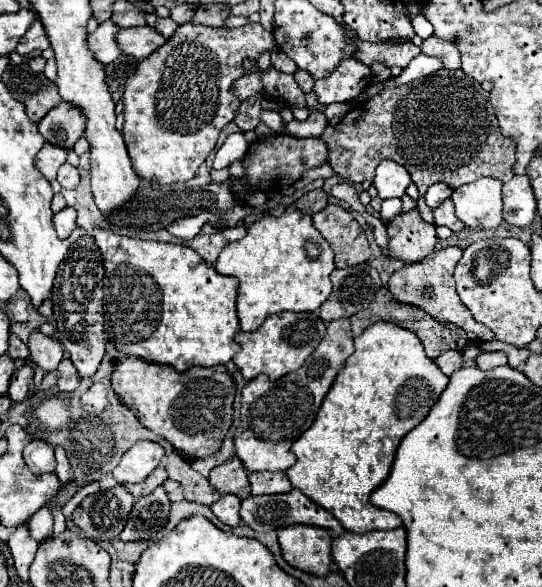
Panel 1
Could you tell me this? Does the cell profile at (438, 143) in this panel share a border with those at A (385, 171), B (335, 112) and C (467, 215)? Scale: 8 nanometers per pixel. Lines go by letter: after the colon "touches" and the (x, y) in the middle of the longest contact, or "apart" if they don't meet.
A: touches (395, 162)
B: touches (341, 119)
C: touches (479, 178)

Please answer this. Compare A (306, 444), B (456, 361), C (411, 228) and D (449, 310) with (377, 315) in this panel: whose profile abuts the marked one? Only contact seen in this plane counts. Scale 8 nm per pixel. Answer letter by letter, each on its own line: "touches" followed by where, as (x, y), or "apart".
A: touches (403, 328)
B: touches (448, 349)
C: apart
D: touches (429, 314)

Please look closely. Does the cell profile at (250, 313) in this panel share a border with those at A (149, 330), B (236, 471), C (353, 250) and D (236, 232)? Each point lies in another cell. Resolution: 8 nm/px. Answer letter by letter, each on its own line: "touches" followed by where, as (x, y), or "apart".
A: touches (236, 294)
B: apart
C: touches (325, 240)
D: touches (242, 236)

